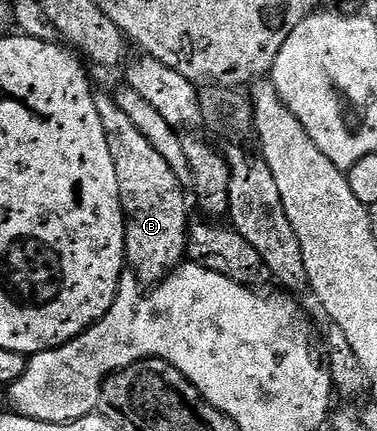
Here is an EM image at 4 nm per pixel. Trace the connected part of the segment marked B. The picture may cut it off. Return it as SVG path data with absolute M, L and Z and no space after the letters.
M96 90L93 91L92 97L94 98L94 106L98 110L98 118L102 122L102 130L106 130L106 146L110 146L110 158L114 158L114 175L118 177L118 194L120 195L122 210L124 211L124 254L131 271L135 272L136 279L140 281L141 285L155 286L166 279L169 272L179 268L185 259L188 250L188 225L190 223L188 204L190 208L190 200L186 195L185 185L181 184L179 178L174 174L174 170L170 170L169 164L166 163L166 158L162 158L162 154L158 154L158 150L154 150L154 146L150 146L150 142L146 142L145 136L138 131L138 126L134 126L134 122L130 122L130 117L123 110L118 110L118 102L115 95L111 91L100 92L100 90Z

